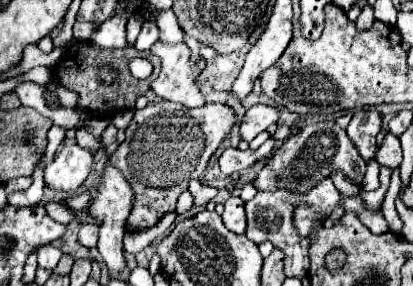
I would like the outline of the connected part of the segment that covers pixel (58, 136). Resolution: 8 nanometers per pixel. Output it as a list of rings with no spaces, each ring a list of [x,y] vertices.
[[[53,126],[49,130],[49,144],[47,144],[47,154],[45,154],[45,164],[49,164],[55,156],[55,152],[59,150],[59,144],[65,140],[65,132],[67,128],[61,128],[61,126]]]

